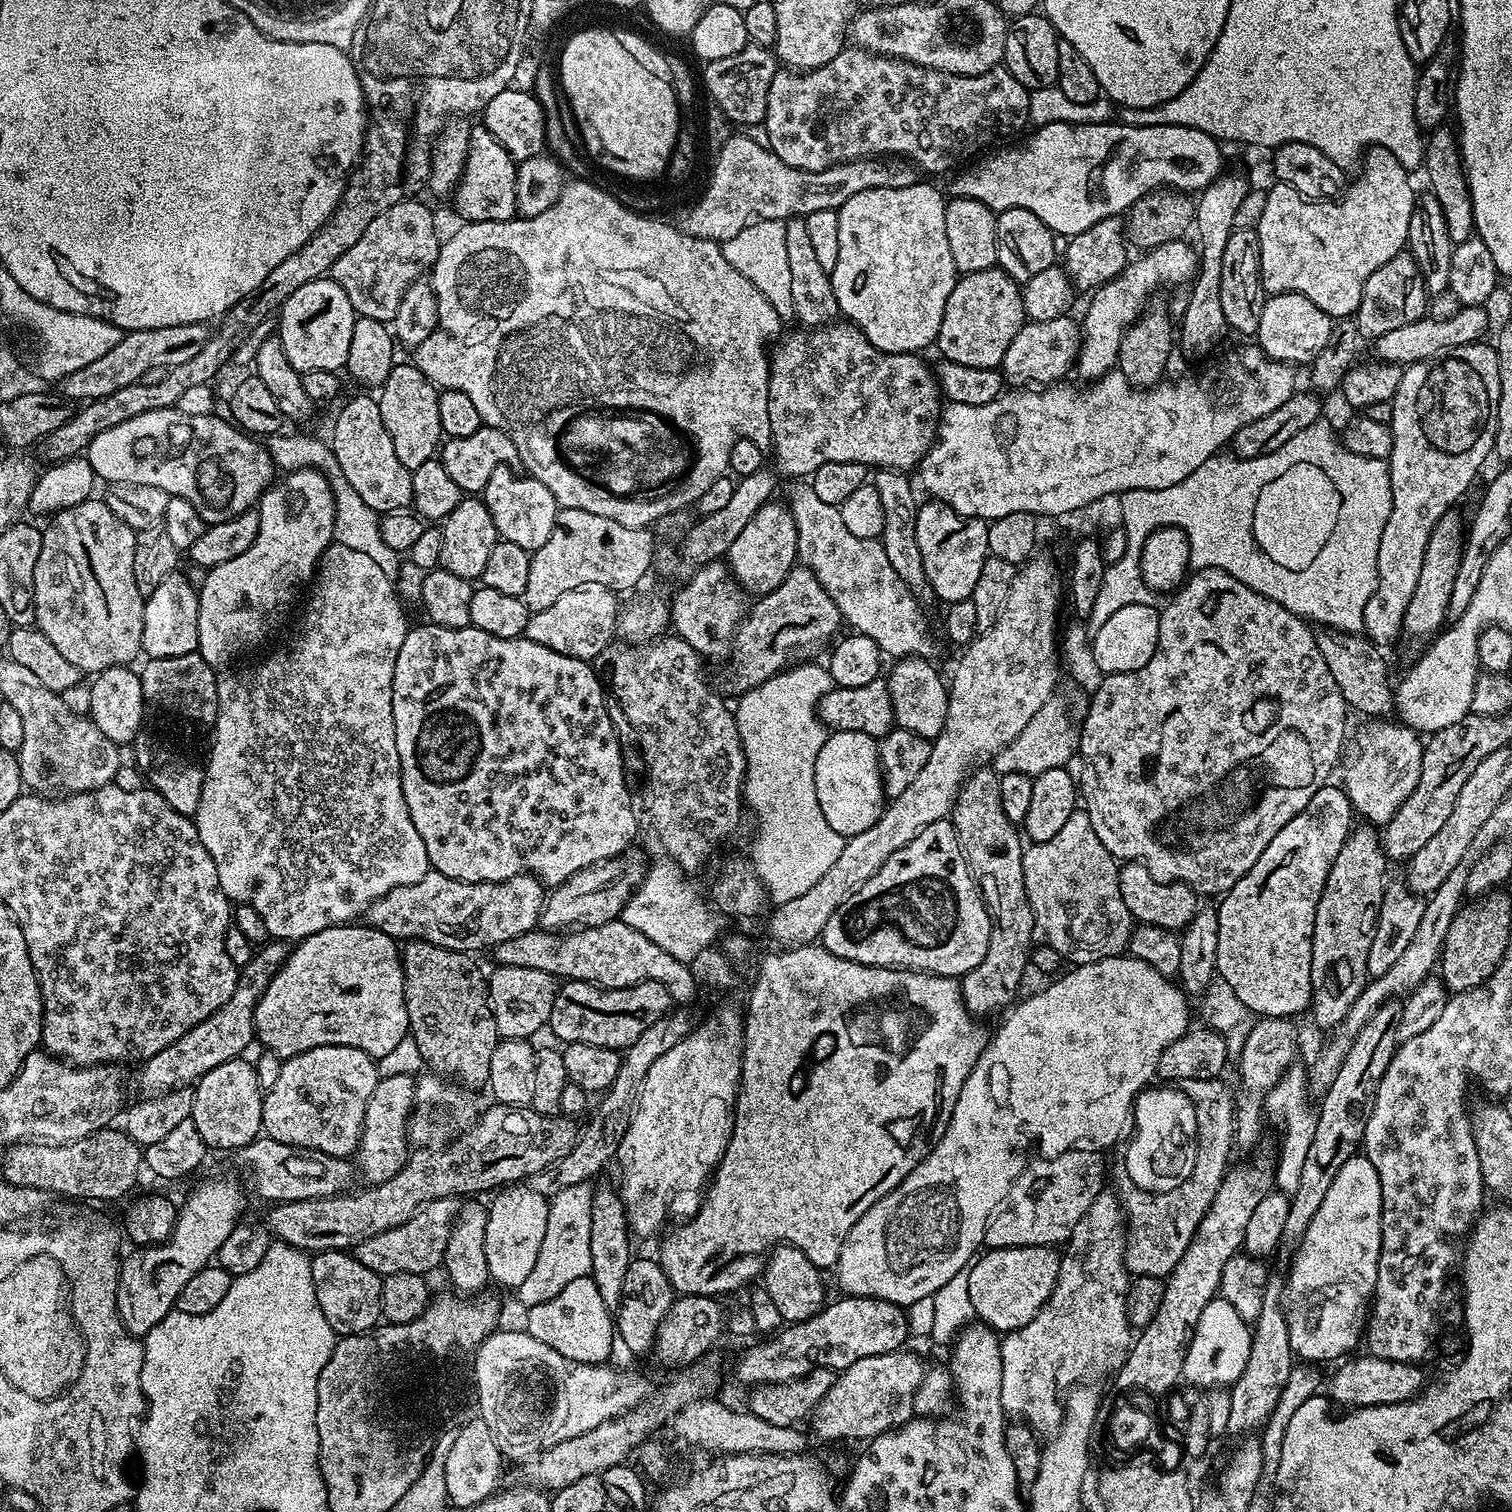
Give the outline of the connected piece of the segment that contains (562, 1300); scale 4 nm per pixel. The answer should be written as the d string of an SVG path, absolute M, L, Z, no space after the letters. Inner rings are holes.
M591 1275L576 1278L561 1293L550 1298L550 1302L527 1309L526 1315L527 1332L538 1338L540 1344L550 1346L550 1350L558 1350L560 1358L570 1358L579 1364L602 1364L609 1359L607 1356L612 1352L612 1340L614 1344L614 1312L606 1306L606 1302L602 1302L602 1294L598 1294L598 1286L594 1286Z

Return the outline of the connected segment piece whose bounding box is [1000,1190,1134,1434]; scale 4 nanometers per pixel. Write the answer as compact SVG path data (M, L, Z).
M1112 1190L1100 1192L1098 1198L1094 1198L1094 1202L1090 1202L1090 1210L1086 1210L1086 1214L1082 1214L1082 1218L1078 1218L1078 1226L1074 1226L1072 1237L1066 1241L1068 1253L1065 1251L1060 1257L1058 1282L1054 1286L1050 1298L1042 1306L1042 1310L1038 1310L1038 1314L1033 1320L1026 1322L1026 1326L1007 1333L1000 1341L1000 1357L1002 1358L1002 1406L1009 1417L1027 1424L1037 1434L1052 1434L1059 1428L1060 1421L1064 1418L1064 1406L1062 1403L1062 1392L1060 1396L1060 1388L1064 1388L1063 1390L1071 1389L1073 1386L1087 1381L1084 1380L1087 1376L1092 1376L1095 1372L1102 1371L1103 1368L1111 1368L1111 1370L1120 1369L1123 1366L1124 1359L1128 1356L1129 1348L1133 1344L1134 1329L1128 1323L1128 1285L1130 1283L1130 1271L1124 1265L1125 1231L1126 1213L1120 1205L1120 1197Z

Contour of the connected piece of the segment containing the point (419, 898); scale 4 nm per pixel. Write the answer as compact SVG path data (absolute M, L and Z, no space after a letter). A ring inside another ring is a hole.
M430 870L418 882L410 886L398 886L390 890L382 898L375 900L368 907L366 924L369 928L382 930L397 942L409 940L425 940L434 946L449 948L455 952L477 954L483 948L495 949L497 944L510 942L510 938L518 938L522 934L533 931L540 920L540 911L544 909L545 885L535 876L525 874L515 876L502 882L462 882L454 878L446 878L446 874Z

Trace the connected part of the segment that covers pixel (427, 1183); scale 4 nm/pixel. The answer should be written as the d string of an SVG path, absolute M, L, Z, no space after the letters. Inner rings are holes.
M493 1103L492 1108L488 1108L484 1113L479 1116L478 1119L461 1135L459 1138L453 1139L451 1143L444 1147L430 1147L421 1148L413 1151L409 1155L405 1165L389 1181L384 1181L381 1184L375 1186L365 1187L365 1192L360 1192L357 1196L353 1194L341 1194L339 1196L327 1196L326 1198L310 1198L309 1200L290 1200L277 1203L273 1205L273 1208L268 1214L268 1221L266 1221L269 1231L275 1236L275 1239L282 1244L289 1244L295 1248L300 1248L304 1252L309 1254L315 1254L317 1252L330 1252L333 1250L354 1250L362 1242L366 1242L366 1238L374 1238L378 1234L382 1234L386 1230L391 1228L397 1228L407 1222L407 1220L414 1215L414 1213L420 1211L424 1205L434 1202L435 1200L450 1200L453 1198L461 1198L460 1196L468 1196L464 1198L472 1198L475 1192L488 1192L487 1194L495 1193L497 1190L503 1189L505 1186L515 1185L517 1182L524 1182L527 1176L536 1176L539 1172L547 1173L549 1169L555 1166L562 1158L566 1158L566 1154L570 1154L570 1150L576 1144L576 1137L578 1135L578 1124L575 1119L565 1118L563 1115L559 1116L543 1116L538 1114L530 1106L522 1108L507 1108L505 1104Z

